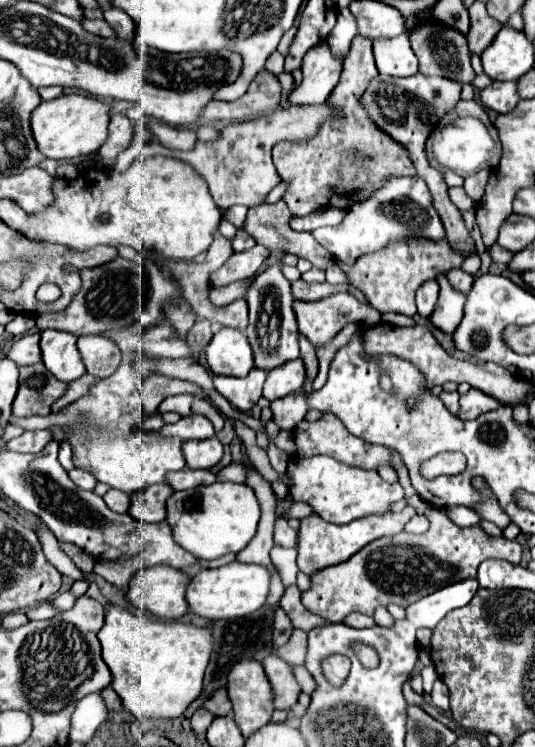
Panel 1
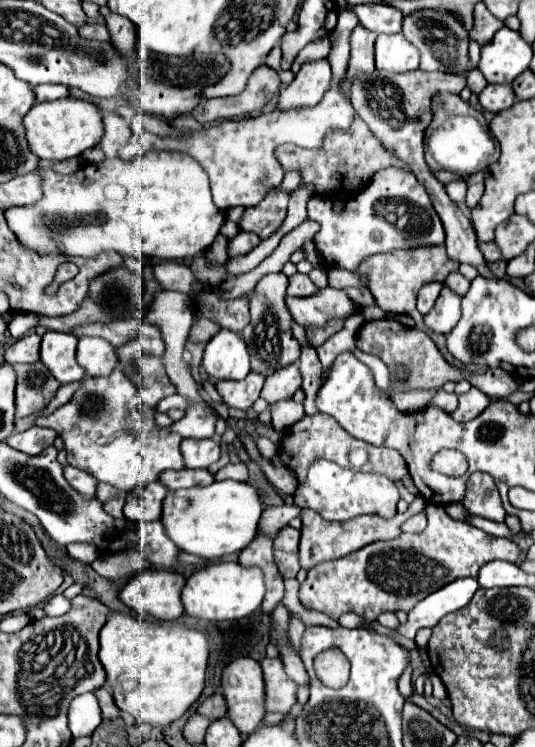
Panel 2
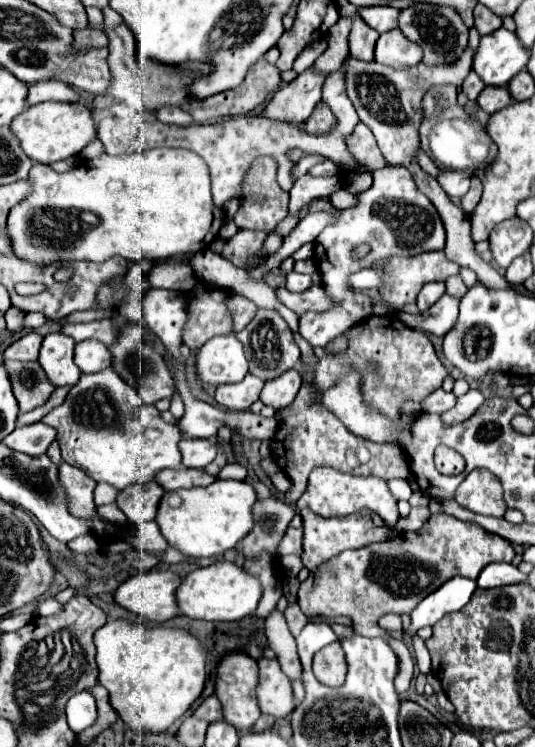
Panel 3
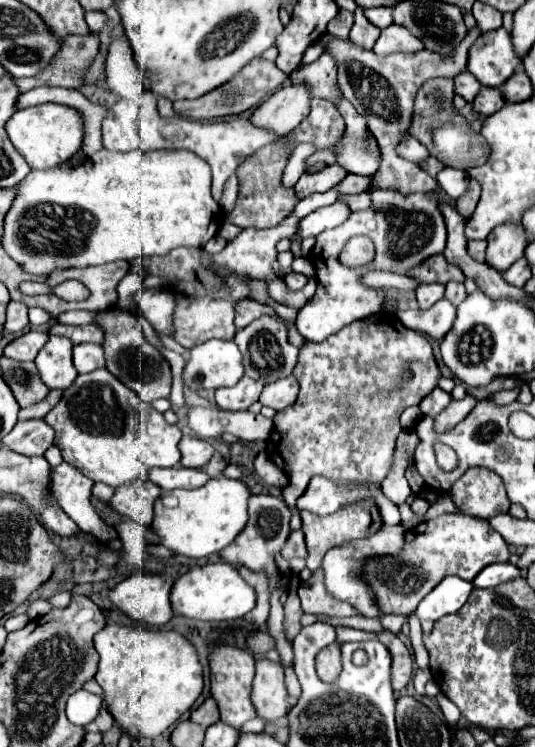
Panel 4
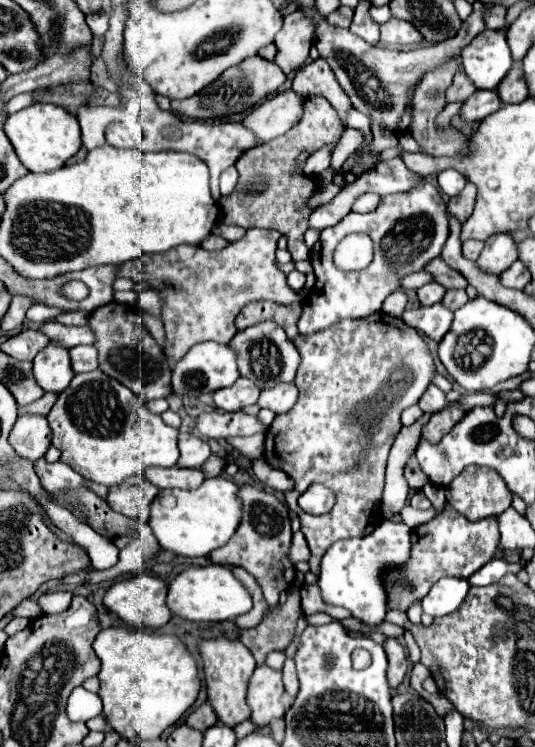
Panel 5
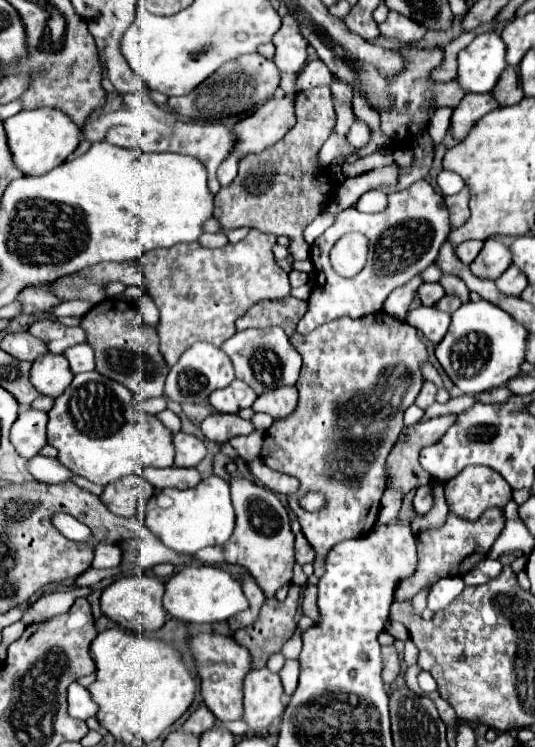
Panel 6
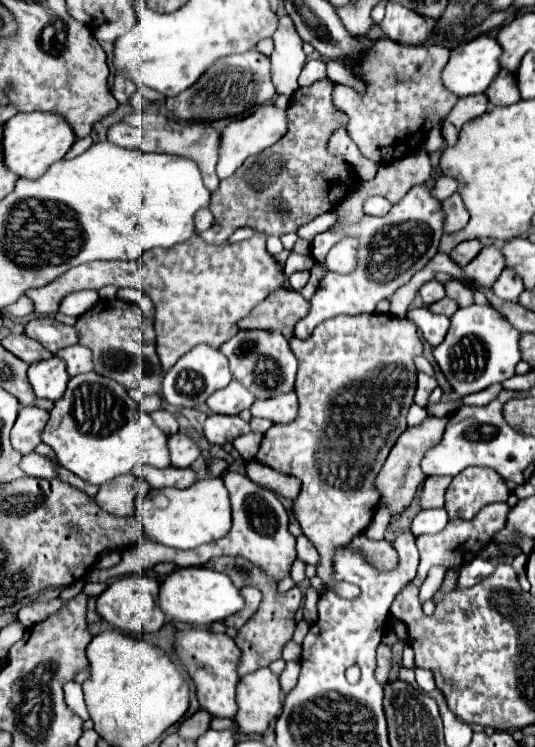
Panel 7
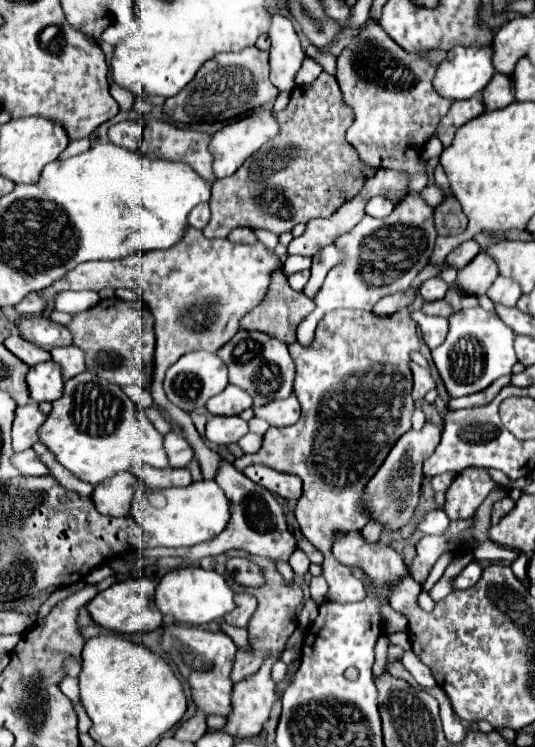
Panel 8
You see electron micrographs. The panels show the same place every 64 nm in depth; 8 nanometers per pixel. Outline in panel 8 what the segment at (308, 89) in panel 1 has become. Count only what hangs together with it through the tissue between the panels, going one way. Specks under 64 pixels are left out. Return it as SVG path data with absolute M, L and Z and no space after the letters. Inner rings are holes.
M258 108L254 114L226 124L222 130L212 134L212 144L208 146L208 148L212 148L212 156L214 156L214 162L212 162L214 176L216 178L232 176L244 164L246 158L250 158L264 142L272 140L276 134L278 134L278 122L274 120L274 116L268 108Z

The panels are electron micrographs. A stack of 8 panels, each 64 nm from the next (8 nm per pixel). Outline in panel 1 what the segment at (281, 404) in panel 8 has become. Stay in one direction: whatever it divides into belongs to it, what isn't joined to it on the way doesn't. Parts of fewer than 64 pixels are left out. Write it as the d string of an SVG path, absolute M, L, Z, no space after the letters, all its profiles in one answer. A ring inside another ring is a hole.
M300 358L290 360L288 364L282 364L274 370L270 370L270 374L266 378L266 384L264 384L264 394L262 396L272 402L272 400L284 398L292 392L298 392L304 384L304 376L306 376L304 362Z

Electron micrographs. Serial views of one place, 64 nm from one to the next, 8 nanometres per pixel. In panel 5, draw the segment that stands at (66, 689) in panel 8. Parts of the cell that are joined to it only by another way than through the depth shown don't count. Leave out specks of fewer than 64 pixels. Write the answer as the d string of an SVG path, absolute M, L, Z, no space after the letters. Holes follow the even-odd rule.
M76 686L68 698L68 718L74 722L86 722L102 714L102 700L98 694L88 692L82 686Z

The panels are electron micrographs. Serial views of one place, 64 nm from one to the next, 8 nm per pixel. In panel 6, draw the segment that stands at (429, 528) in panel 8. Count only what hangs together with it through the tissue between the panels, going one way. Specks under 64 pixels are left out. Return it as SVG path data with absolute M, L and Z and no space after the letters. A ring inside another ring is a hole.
M434 484L434 498L436 498L434 508L412 522L414 534L418 534L424 528L440 528L440 524L444 524L444 520L448 516L448 506L446 506L446 500L444 500L444 488L440 484Z

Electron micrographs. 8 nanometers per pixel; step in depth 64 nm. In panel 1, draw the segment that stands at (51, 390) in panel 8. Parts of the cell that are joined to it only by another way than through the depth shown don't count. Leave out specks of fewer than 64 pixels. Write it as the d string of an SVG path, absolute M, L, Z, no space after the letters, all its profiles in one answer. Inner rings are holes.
M44 330L40 340L42 362L58 380L66 384L86 374L86 368L80 362L76 340L78 338L74 334L60 332L60 330Z

